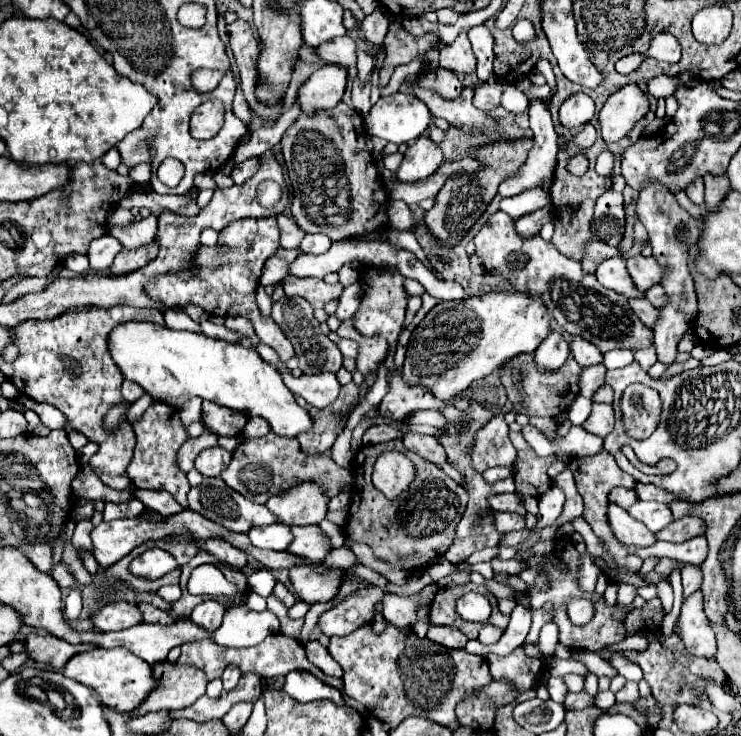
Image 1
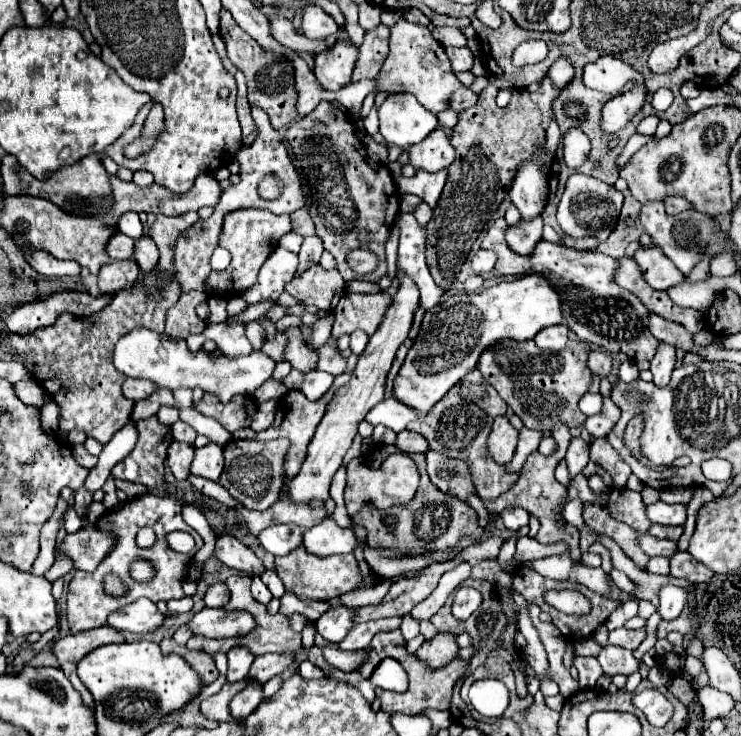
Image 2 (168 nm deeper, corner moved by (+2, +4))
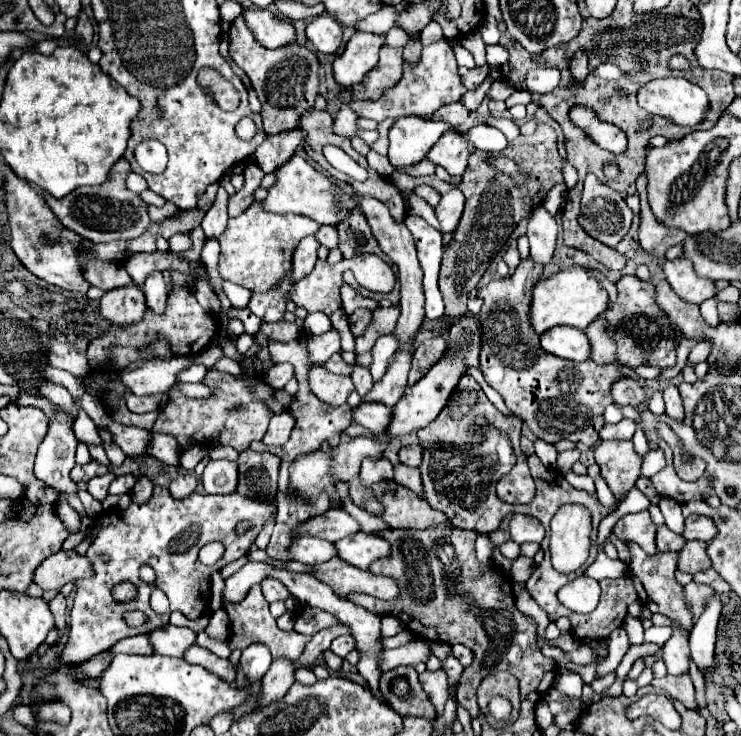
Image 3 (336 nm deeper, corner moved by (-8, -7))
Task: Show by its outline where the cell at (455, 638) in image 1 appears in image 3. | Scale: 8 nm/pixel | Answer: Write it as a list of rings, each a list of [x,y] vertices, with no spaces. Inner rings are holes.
[[[437,670],[437,672],[423,672],[423,674],[419,676],[419,682],[421,682],[423,690],[427,692],[429,700],[433,702],[437,716],[441,716],[441,714],[443,714],[443,708],[445,708],[445,702],[447,702],[447,698],[449,698],[447,674],[445,674],[443,670]]]

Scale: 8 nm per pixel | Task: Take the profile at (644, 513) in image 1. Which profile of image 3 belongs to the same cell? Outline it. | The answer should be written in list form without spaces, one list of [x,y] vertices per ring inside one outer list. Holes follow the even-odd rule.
[[[689,516],[685,520],[685,540],[703,540],[709,542],[717,534],[715,522],[709,516]]]

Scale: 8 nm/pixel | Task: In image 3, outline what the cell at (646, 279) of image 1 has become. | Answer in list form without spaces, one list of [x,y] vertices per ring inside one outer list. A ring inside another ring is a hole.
[[[685,256],[675,258],[675,260],[667,260],[665,262],[665,276],[667,276],[667,282],[671,284],[671,288],[679,296],[683,296],[685,302],[701,304],[717,294],[715,282],[697,276],[691,260],[685,260]]]

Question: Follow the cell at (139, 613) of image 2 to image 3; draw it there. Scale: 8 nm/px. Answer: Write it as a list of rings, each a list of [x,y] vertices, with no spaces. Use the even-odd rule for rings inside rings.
[[[173,624],[149,634],[149,640],[155,652],[163,656],[171,656],[171,658],[183,658],[183,652],[191,648],[191,644],[195,644],[195,638],[197,634],[193,630],[173,626]]]

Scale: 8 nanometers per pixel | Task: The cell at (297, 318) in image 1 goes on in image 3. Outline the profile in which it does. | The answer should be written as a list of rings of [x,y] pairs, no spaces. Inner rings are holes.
[[[355,366],[355,372],[353,372],[353,384],[355,384],[355,390],[359,392],[359,396],[365,396],[371,388],[373,388],[373,380],[371,380],[371,374],[367,368],[361,368],[361,366]]]

